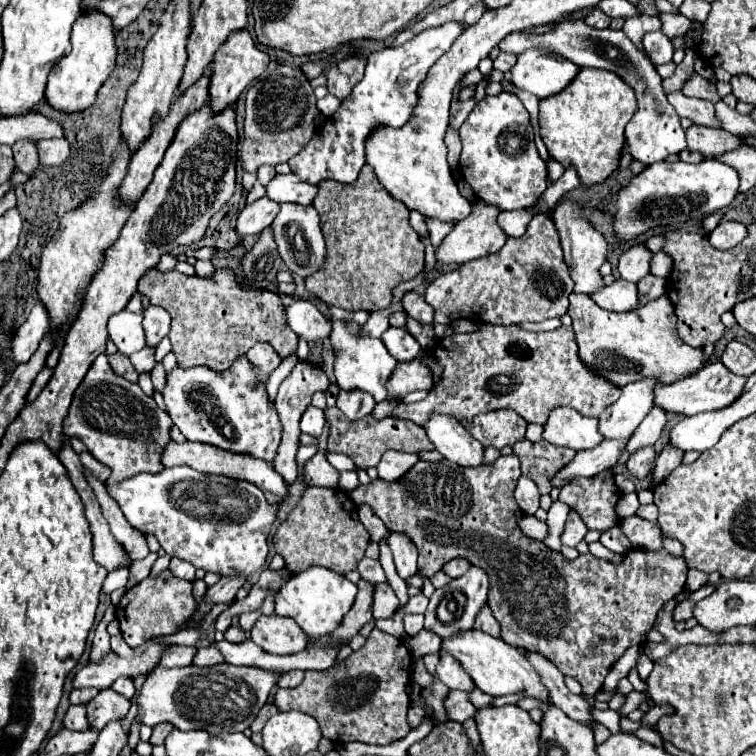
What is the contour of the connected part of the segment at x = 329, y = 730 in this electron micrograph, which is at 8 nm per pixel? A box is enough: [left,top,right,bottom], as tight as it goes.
[273,629,413,745]

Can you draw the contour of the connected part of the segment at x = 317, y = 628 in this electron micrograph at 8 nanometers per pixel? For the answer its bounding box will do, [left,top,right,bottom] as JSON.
[275,567,357,637]

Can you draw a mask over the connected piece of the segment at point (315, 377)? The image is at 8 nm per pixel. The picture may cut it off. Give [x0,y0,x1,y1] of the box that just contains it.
[273,361,329,485]

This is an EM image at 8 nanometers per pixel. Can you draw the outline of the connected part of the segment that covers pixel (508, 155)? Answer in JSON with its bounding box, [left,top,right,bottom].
[459,93,547,209]

